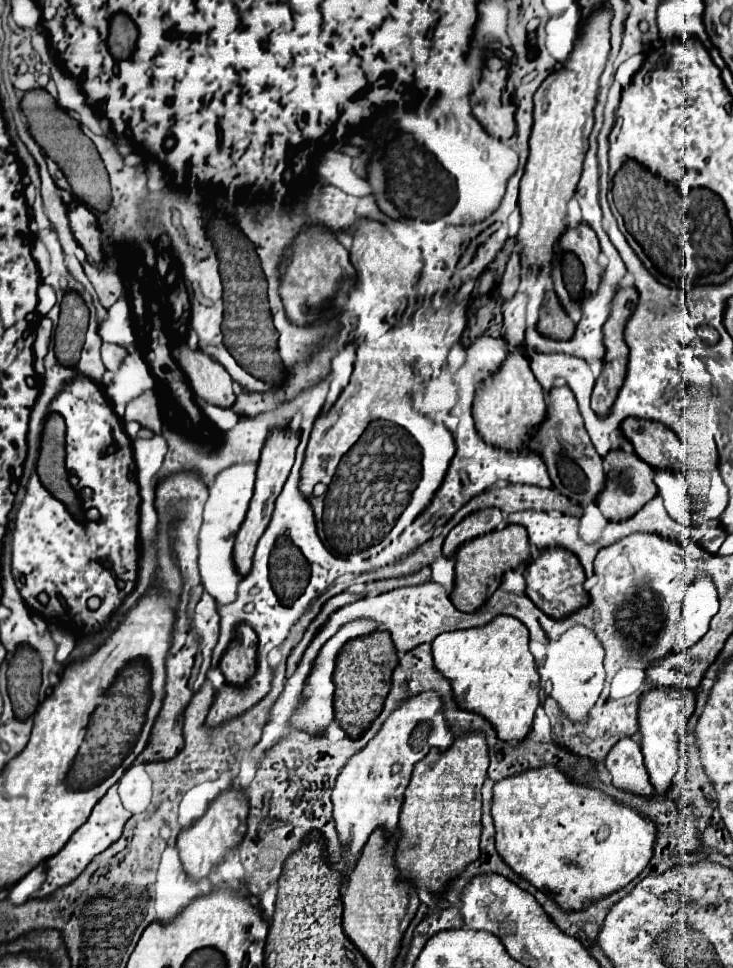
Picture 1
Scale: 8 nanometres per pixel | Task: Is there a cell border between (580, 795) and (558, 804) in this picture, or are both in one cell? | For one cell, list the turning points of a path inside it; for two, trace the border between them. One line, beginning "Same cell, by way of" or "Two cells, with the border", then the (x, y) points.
Same cell, by way of (568, 798)

